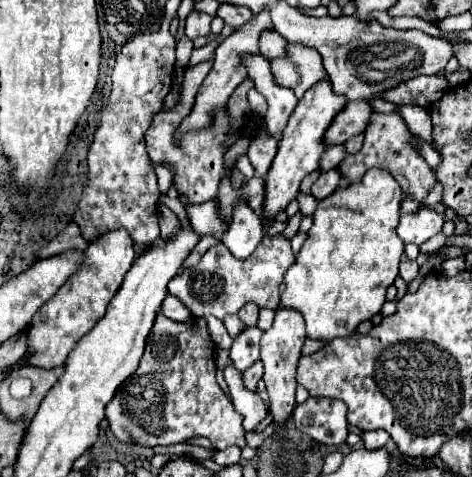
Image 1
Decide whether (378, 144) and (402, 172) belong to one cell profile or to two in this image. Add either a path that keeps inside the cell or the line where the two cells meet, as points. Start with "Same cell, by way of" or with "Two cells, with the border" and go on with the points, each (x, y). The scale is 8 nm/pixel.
Same cell, by way of (391, 159)

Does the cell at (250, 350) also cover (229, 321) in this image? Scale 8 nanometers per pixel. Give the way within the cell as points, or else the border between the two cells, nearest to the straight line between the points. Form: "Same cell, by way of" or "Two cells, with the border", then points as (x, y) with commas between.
Two cells, with the border (233, 339), (236, 338), (236, 336), (239, 336), (247, 327)

